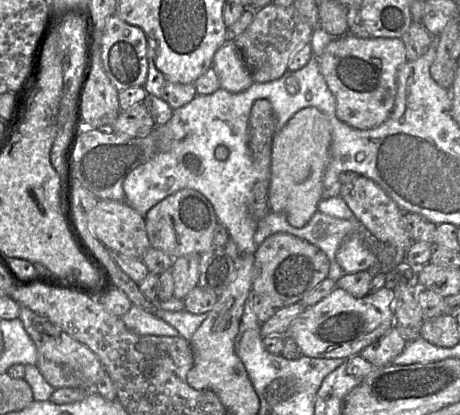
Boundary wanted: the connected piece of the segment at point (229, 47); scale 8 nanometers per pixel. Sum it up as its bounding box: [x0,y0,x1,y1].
[212,40,254,92]

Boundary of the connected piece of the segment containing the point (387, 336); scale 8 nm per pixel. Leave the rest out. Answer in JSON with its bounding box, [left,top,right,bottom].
[361,325,407,368]

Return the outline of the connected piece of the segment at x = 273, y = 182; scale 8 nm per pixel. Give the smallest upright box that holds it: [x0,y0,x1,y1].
[268,107,331,228]

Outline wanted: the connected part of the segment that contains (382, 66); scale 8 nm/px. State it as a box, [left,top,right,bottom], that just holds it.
[318,33,407,130]

